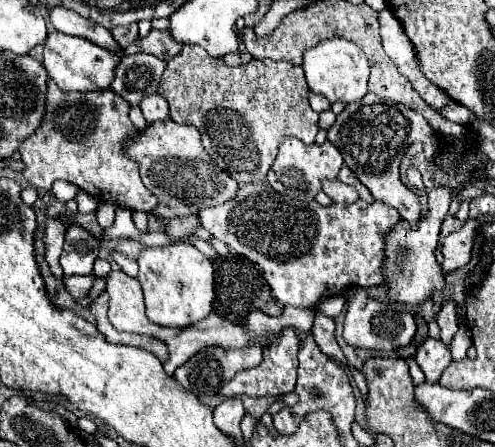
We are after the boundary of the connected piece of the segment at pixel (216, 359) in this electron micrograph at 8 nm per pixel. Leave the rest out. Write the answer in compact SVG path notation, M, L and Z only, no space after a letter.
M206 347L200 353L196 353L190 361L186 361L182 367L178 367L176 371L176 381L188 389L190 393L194 393L200 399L206 397L214 397L218 393L218 389L222 387L222 383L228 383L238 371L254 367L262 361L262 349L258 347L248 347L248 349L240 349L240 351L224 351L220 347Z

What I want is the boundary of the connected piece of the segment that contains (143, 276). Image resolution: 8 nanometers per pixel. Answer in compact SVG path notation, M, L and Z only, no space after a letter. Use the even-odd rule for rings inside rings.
M176 241L164 247L144 247L138 265L146 315L152 323L162 327L190 327L210 315L214 301L214 267L192 243Z

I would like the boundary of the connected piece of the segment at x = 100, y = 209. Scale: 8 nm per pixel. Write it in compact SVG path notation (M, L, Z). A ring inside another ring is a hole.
M98 203L96 211L94 211L102 229L106 229L106 227L110 227L114 223L114 211L106 209L106 205L114 205L114 203Z

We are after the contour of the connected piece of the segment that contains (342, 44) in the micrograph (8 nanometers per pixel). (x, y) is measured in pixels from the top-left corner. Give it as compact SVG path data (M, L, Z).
M326 39L322 43L318 43L312 49L304 51L304 63L302 69L306 73L308 79L308 87L312 89L312 93L324 95L330 103L354 103L360 101L366 93L368 93L368 75L370 75L370 67L368 67L368 59L366 55L348 39Z

